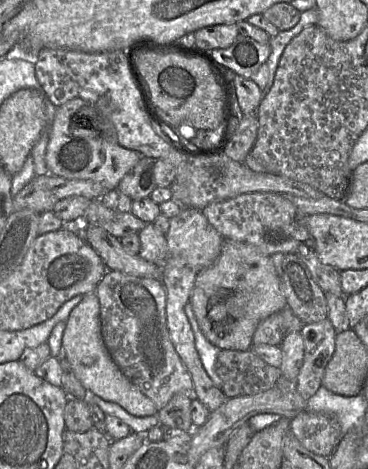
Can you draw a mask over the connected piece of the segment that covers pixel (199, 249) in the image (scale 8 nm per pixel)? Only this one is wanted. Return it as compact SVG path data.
M183 208L179 215L170 218L166 240L170 256L199 272L216 261L224 238L201 210Z

